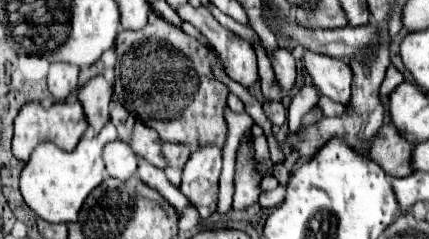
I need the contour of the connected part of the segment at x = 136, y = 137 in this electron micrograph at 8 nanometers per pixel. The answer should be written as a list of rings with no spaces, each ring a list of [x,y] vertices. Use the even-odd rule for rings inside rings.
[[[136,122],[134,128],[132,128],[132,134],[130,134],[128,144],[130,144],[130,148],[134,150],[136,156],[148,160],[156,168],[166,168],[166,162],[160,156],[162,140],[160,140],[160,136],[152,128],[144,126],[142,122]]]

